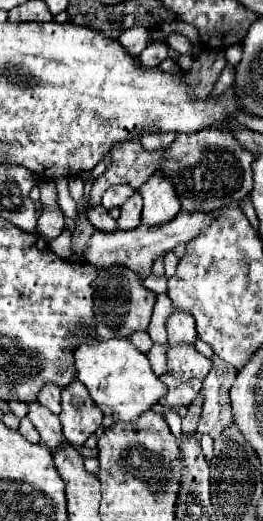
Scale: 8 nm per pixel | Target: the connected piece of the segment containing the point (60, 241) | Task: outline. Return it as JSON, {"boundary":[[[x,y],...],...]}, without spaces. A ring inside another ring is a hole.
{"boundary":[[[64,228],[62,234],[50,242],[50,248],[60,258],[72,258],[72,256],[76,256],[76,252],[72,250],[72,232],[68,228]]]}

